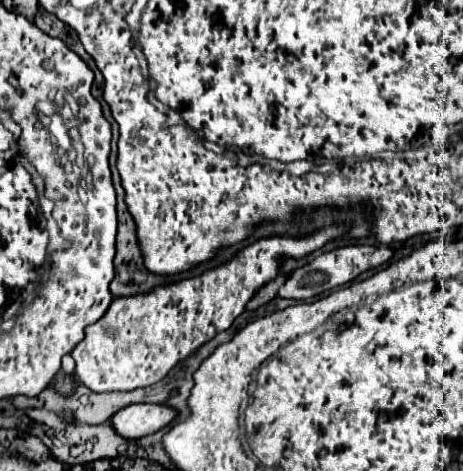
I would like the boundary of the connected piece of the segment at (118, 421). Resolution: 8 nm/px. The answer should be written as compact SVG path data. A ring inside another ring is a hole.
M130 404L112 416L114 430L126 440L140 440L168 426L178 410L166 404Z

